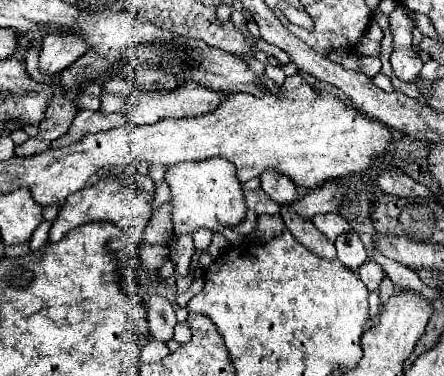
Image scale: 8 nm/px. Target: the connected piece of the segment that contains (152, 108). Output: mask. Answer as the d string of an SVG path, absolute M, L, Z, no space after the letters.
M189 82L171 94L139 94L137 100L127 102L125 114L129 114L131 124L153 124L163 118L193 118L217 110L225 96L223 92Z

